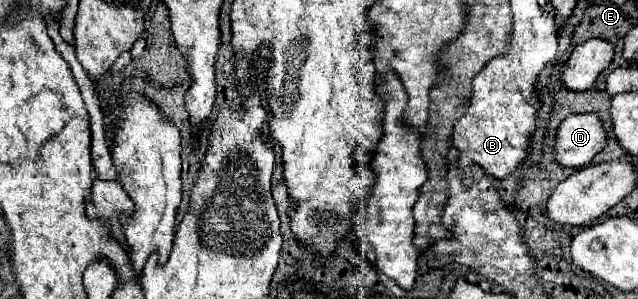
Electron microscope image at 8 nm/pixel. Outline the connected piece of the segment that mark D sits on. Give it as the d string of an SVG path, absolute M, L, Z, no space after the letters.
M569 115L555 135L555 159L561 167L581 169L605 147L605 129L597 115Z

